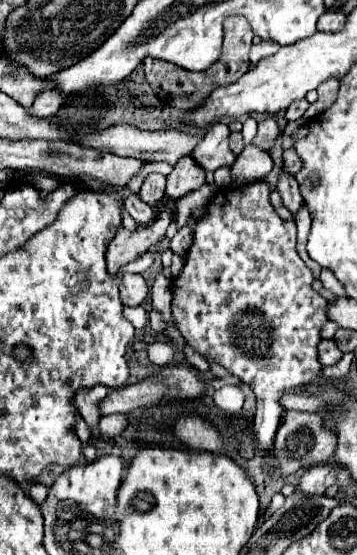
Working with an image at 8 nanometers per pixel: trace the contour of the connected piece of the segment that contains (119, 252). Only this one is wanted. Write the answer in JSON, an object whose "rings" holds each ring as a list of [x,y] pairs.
{"rings":[[[166,207],[158,213],[158,217],[148,227],[142,227],[136,233],[130,233],[128,229],[120,227],[116,237],[112,239],[112,243],[108,243],[106,249],[108,273],[116,275],[124,265],[136,261],[150,247],[158,245],[164,239],[170,223],[172,223],[172,209]]]}

